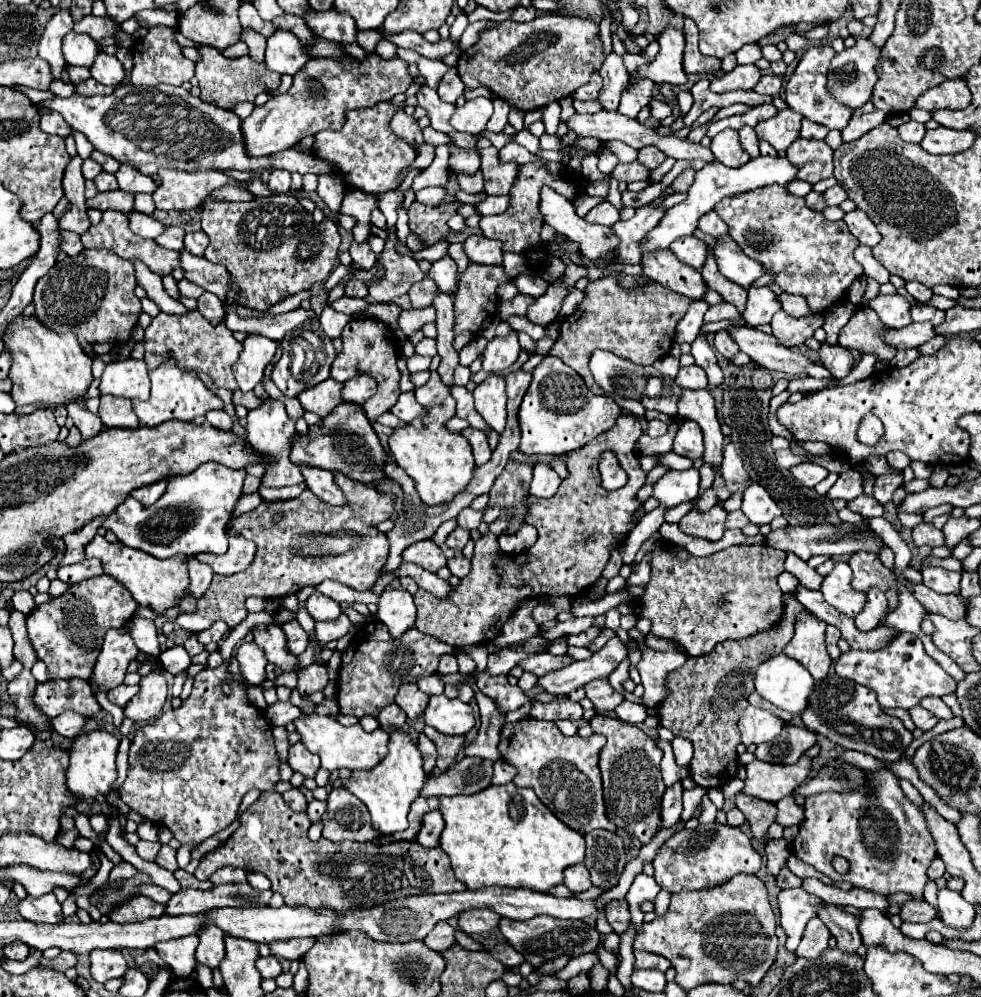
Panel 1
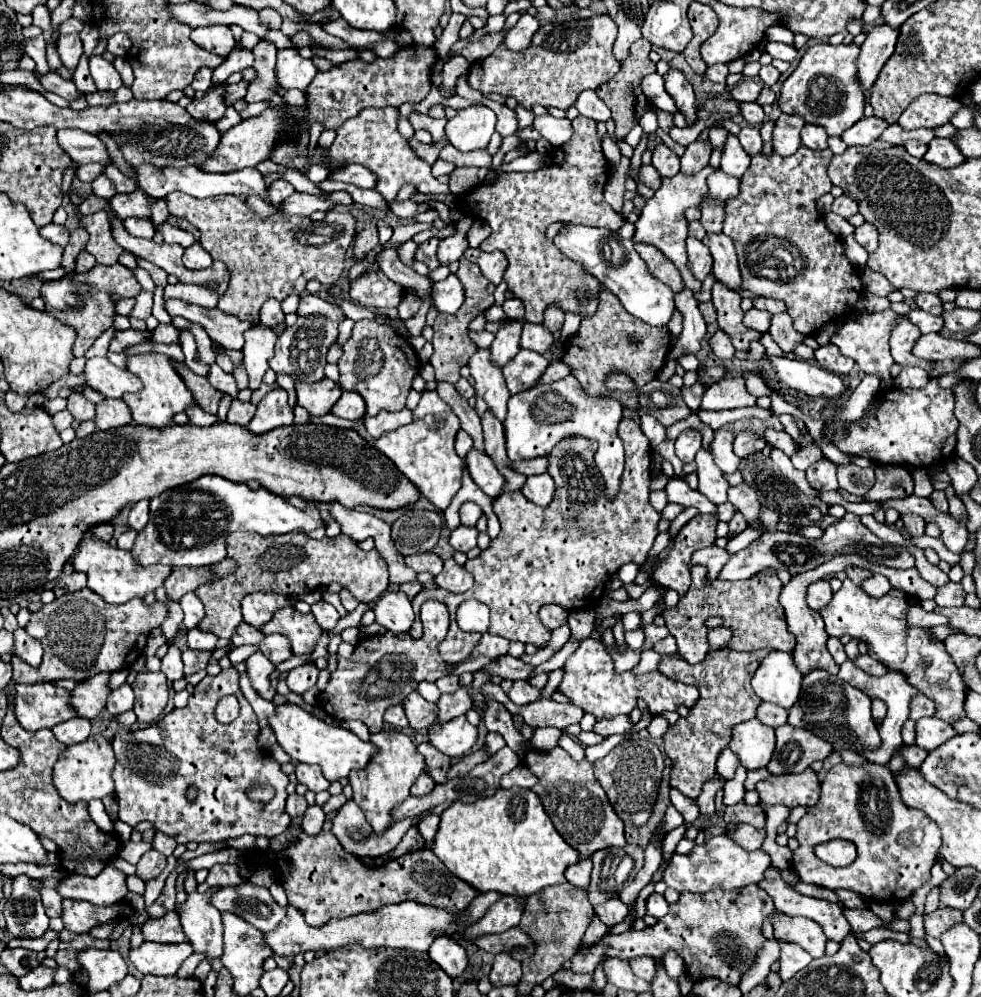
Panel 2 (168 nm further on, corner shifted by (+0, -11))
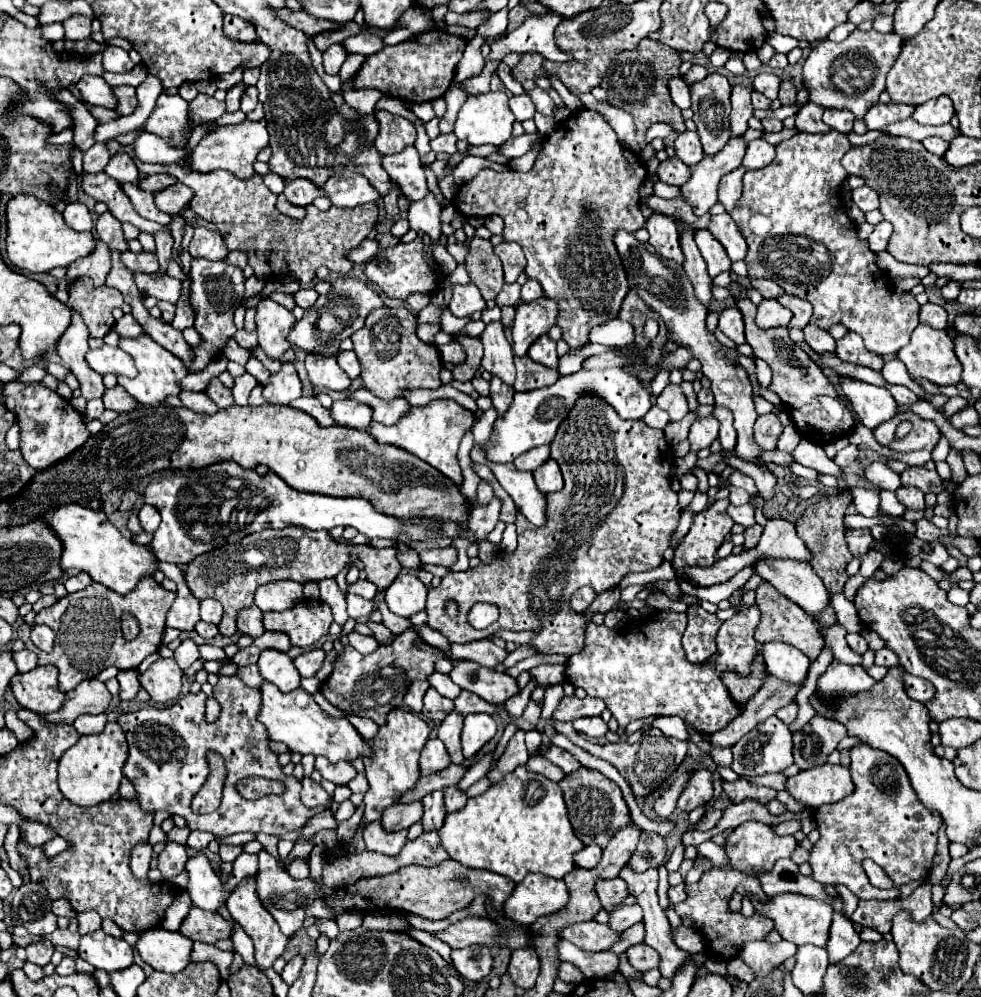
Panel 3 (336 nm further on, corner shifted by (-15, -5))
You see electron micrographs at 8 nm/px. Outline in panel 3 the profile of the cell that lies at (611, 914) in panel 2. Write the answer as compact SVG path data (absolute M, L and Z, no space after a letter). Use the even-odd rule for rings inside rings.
M620 877L608 879L608 881L600 881L600 883L596 885L596 893L598 893L598 897L600 897L604 909L622 905L624 899L630 895L626 883L624 883Z

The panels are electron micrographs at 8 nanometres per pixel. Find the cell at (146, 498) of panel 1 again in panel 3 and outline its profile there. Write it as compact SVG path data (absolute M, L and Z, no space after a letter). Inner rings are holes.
M146 503L146 505L140 509L138 517L140 517L140 525L144 527L146 533L154 533L156 527L160 525L160 511L158 511L154 505L148 505L148 503Z

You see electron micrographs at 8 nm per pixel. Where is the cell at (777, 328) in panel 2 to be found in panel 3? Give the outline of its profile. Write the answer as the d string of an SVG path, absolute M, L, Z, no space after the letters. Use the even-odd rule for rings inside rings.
M782 295L782 297L778 297L778 301L792 311L792 319L788 323L788 329L794 329L794 327L804 329L808 325L810 315L812 315L812 305L808 301L792 297L792 295Z

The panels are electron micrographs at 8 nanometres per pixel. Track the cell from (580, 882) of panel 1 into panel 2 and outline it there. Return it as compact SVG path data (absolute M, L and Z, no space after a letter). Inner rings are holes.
M581 859L577 861L575 865L569 865L567 871L565 871L565 877L571 885L577 885L577 887L585 887L589 885L589 875L591 875L591 867L593 863L589 859Z

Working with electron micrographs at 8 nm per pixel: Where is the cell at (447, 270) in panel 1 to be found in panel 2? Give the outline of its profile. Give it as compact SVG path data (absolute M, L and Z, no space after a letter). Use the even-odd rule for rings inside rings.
M455 275L433 283L433 303L439 313L457 313L463 305L463 285Z

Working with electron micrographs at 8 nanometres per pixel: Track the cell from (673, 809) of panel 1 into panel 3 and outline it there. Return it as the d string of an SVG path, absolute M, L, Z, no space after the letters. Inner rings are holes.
M640 903L622 905L622 907L618 907L616 911L610 913L610 927L614 927L616 931L626 931L628 927L632 927L638 921L642 921L642 907L640 907Z

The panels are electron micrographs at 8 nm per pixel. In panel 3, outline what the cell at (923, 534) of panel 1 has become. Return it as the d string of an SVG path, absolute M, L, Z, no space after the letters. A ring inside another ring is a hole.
M900 487L896 491L898 501L906 507L906 509L916 509L916 511L926 511L926 501L924 501L924 493L910 489L910 487Z

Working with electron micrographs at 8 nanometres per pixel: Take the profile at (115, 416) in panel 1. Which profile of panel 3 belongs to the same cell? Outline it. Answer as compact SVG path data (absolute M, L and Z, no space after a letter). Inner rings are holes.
M116 385L112 389L106 389L102 399L104 399L106 409L118 411L118 413L130 413L130 411L134 411L138 407L138 401L132 395L128 395L128 391L124 387L120 387L120 385Z

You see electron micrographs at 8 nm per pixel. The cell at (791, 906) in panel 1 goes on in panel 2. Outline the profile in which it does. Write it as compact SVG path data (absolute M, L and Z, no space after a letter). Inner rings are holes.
M781 943L781 969L779 969L779 977L781 981L789 981L791 977L795 977L803 967L807 967L813 961L813 957L803 951L799 945L793 943Z

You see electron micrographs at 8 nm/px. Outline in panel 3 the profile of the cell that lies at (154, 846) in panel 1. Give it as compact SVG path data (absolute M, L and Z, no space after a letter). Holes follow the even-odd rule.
M166 843L166 849L158 855L158 869L164 875L164 879L170 879L178 875L184 869L184 863L188 861L186 847L180 843Z

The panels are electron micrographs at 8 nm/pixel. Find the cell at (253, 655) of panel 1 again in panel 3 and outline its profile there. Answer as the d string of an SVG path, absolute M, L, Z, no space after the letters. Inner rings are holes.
M266 649L258 659L258 667L260 675L268 683L274 683L282 693L290 693L300 687L300 673L296 671L292 659L286 653L280 653L276 649Z

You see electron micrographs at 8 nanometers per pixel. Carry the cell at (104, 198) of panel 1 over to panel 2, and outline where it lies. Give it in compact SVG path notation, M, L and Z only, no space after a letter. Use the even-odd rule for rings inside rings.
M133 191L129 195L115 195L109 203L111 203L111 207L113 207L113 211L117 213L119 219L125 219L125 217L143 217L143 219L149 219L151 217L151 209L147 205L149 201L155 203L157 199L149 197L143 191Z

